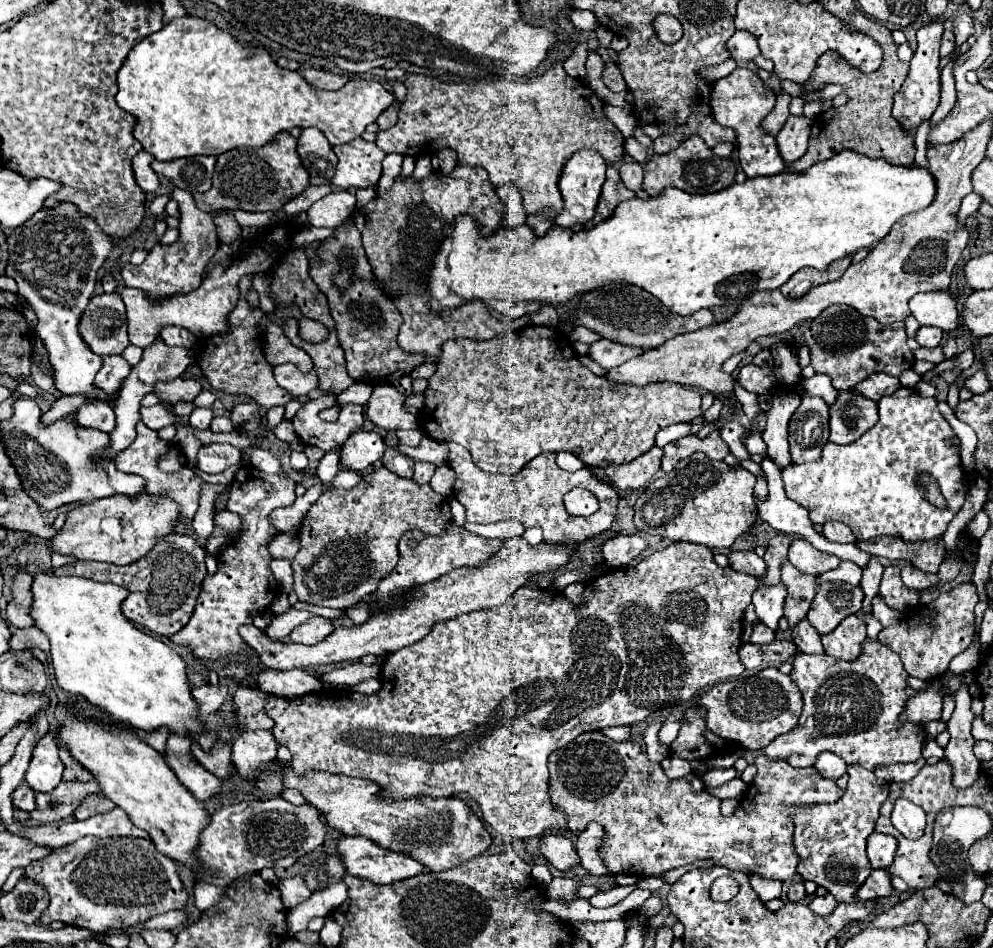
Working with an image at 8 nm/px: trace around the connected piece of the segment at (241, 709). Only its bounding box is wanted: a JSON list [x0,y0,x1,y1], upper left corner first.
[234,686,272,730]

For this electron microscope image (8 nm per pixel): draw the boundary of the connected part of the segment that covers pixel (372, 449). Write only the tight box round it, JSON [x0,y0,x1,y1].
[342,430,384,470]

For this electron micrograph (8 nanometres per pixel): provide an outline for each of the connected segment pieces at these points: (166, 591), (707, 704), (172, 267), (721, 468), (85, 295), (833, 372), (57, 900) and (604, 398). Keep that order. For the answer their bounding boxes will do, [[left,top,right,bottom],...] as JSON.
[[54,534,206,636],[698,666,802,750],[120,188,218,300],[634,452,756,548],[6,204,114,396],[804,306,914,390],[26,836,188,932],[418,326,702,474]]

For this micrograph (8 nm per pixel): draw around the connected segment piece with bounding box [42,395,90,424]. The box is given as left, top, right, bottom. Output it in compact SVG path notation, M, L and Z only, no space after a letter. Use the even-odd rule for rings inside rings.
M76 395L70 397L62 397L58 399L44 414L44 424L52 424L54 420L58 420L62 416L75 411L78 408L82 408L84 404L90 404L90 396Z

